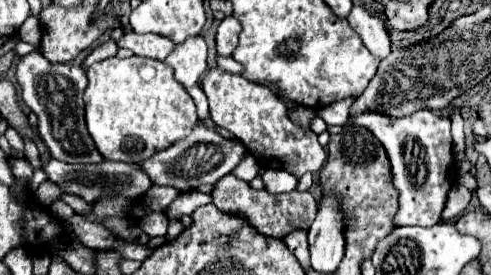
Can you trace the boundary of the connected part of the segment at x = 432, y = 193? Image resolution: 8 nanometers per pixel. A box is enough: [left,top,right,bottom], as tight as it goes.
[348,109,456,227]

